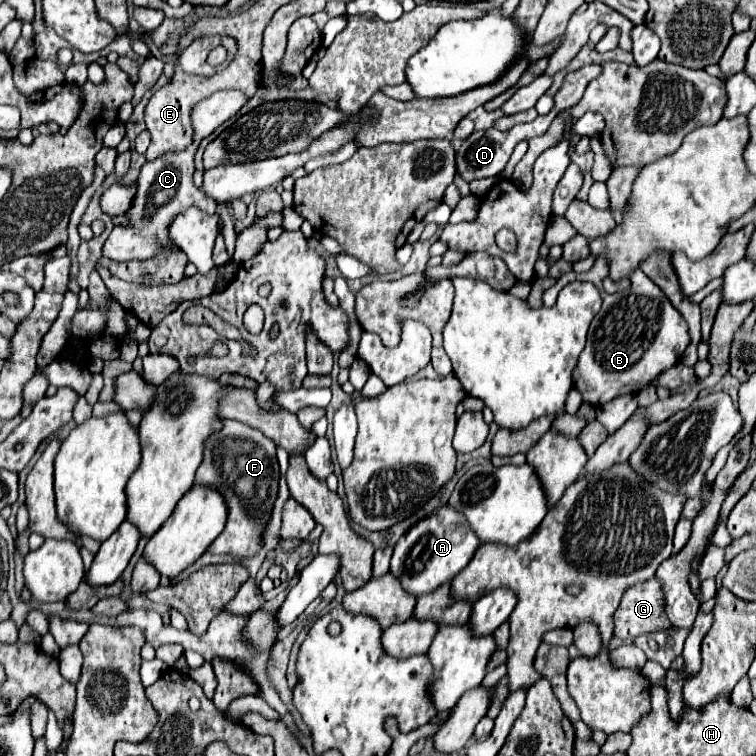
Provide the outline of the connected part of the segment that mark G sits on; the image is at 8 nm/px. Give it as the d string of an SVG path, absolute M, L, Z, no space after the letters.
M652 577L626 589L614 621L614 635L620 639L634 639L644 633L672 629L672 623L664 613L664 591L660 581Z

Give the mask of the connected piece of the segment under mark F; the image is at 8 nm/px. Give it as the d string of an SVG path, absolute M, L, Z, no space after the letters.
M224 419L222 433L212 435L206 443L204 461L198 467L194 481L194 485L210 485L220 489L228 501L230 513L226 529L208 547L210 553L232 553L238 557L250 557L260 549L260 537L276 501L278 479L280 469L276 461L274 443L254 427L248 427L232 419Z

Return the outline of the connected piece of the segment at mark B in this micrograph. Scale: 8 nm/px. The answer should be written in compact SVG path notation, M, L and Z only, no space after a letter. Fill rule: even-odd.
M598 257L594 267L588 273L566 273L556 285L544 291L544 307L552 307L558 297L558 289L572 281L590 281L602 293L602 309L594 317L588 341L584 351L578 357L578 365L572 373L574 387L582 393L582 399L590 405L604 405L614 397L638 393L650 381L654 381L662 371L676 365L688 347L688 325L684 317L672 307L668 297L660 291L656 283L652 283L640 269L634 269L630 275L630 287L626 291L618 291L608 295L602 289L602 279L608 275L608 259Z

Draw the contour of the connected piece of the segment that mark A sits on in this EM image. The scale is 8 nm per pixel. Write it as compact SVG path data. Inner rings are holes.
M442 505L400 537L394 547L390 571L400 579L402 587L408 593L420 597L432 593L442 583L452 581L470 563L478 547L480 539L476 533L472 533L466 517L462 513L456 513L456 509L450 505Z

